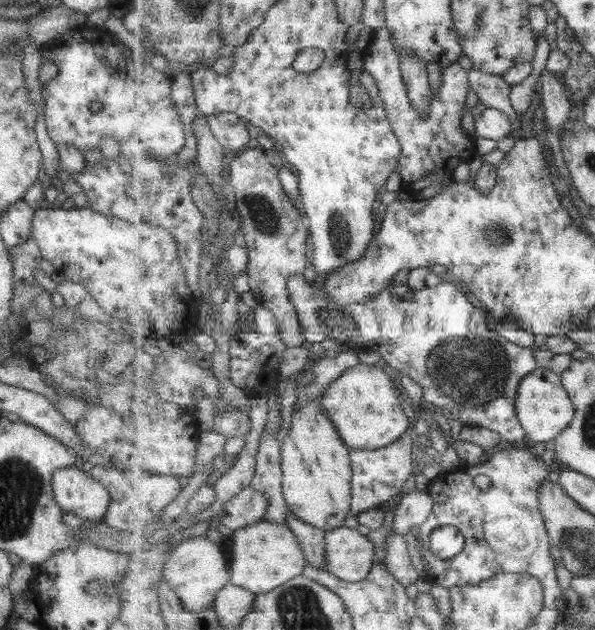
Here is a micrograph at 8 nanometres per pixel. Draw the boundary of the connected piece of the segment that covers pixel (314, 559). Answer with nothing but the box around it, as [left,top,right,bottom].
[287,513,327,568]

